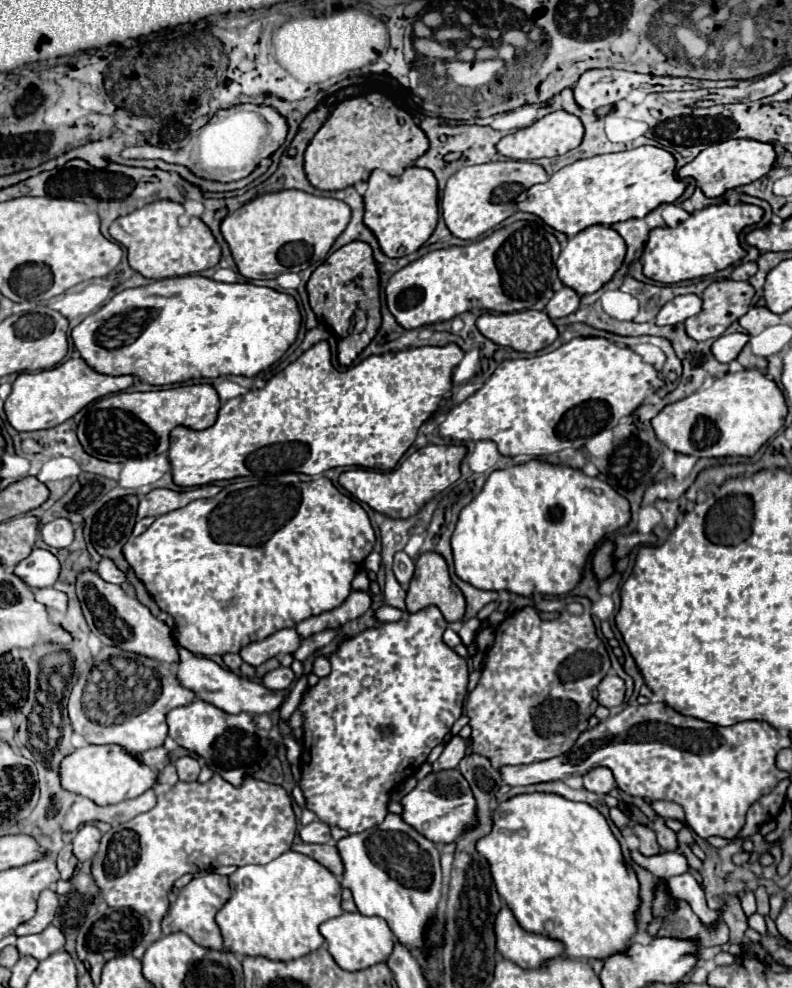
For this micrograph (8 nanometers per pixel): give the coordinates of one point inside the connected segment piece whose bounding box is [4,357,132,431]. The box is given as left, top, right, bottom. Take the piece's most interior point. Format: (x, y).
(41, 400)

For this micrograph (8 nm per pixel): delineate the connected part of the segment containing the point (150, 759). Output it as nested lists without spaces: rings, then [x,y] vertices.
[[[156,747],[156,749],[148,749],[148,751],[142,753],[142,761],[144,761],[146,765],[150,765],[150,767],[160,765],[160,763],[164,763],[166,759],[168,759],[166,747]]]

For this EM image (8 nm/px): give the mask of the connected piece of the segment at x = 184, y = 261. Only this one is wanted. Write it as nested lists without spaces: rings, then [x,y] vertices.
[[[154,201],[130,215],[118,217],[110,225],[110,237],[126,247],[130,267],[146,279],[192,275],[216,267],[220,261],[220,245],[216,243],[212,231],[198,217],[190,217],[186,225],[180,225],[178,219],[182,215],[184,207],[180,203]]]

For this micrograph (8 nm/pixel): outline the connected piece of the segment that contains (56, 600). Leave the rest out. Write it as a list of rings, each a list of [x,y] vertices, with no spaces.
[[[44,587],[44,589],[32,589],[36,601],[40,601],[48,611],[66,611],[66,603],[68,603],[68,597],[52,587]]]

